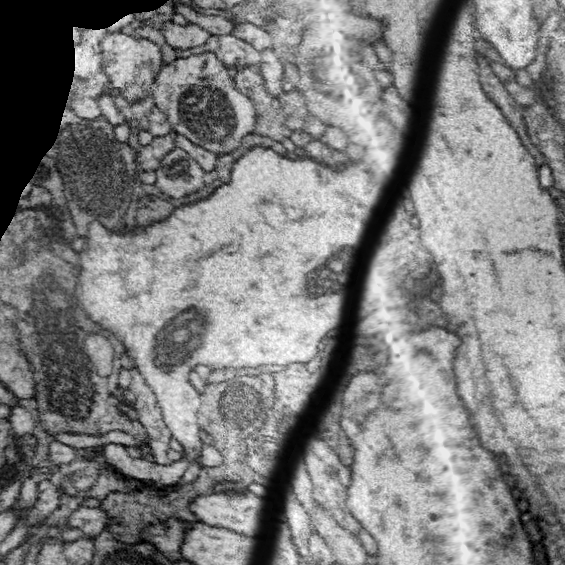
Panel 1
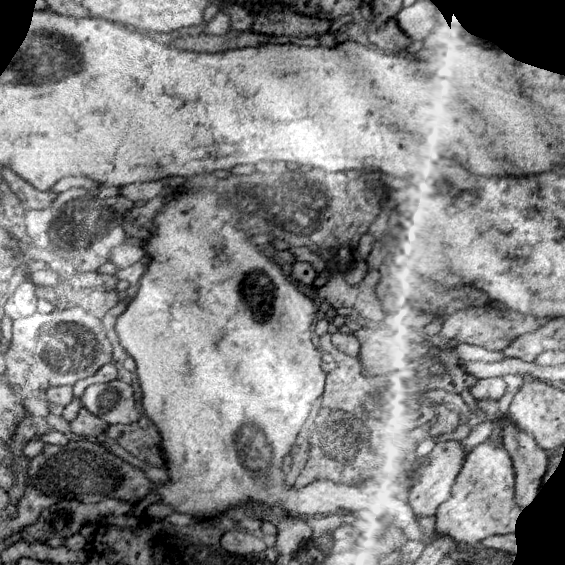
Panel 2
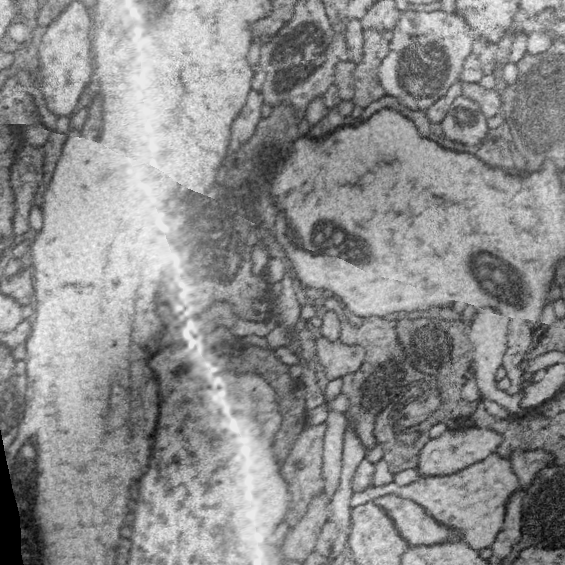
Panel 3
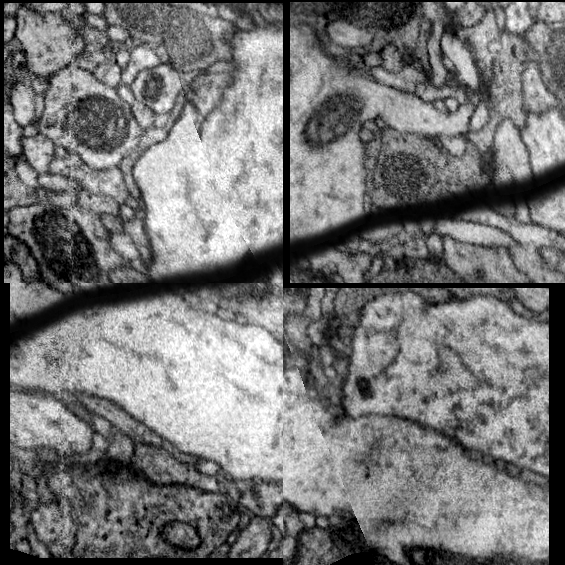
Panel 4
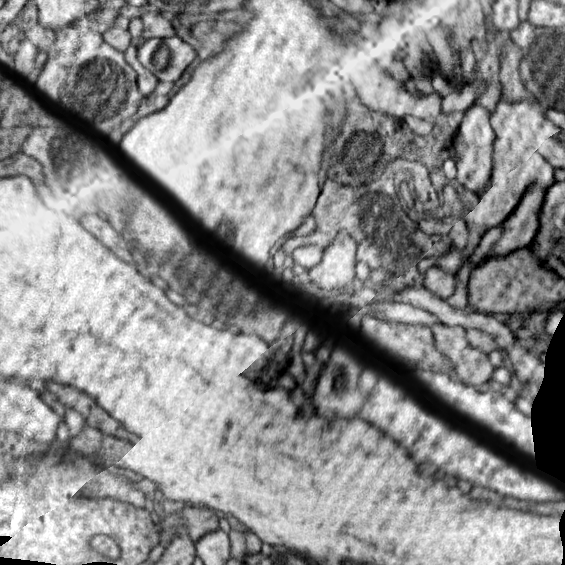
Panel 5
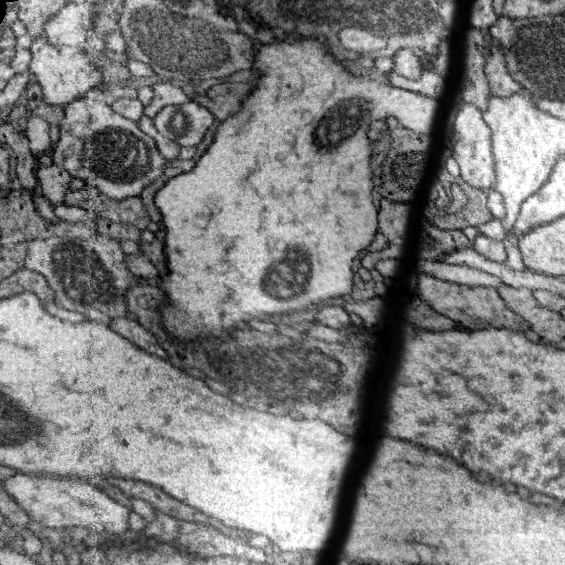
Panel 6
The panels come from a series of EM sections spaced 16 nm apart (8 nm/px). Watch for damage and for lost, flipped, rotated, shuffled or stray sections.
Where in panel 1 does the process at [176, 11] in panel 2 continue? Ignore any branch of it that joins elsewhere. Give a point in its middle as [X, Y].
[505, 17]

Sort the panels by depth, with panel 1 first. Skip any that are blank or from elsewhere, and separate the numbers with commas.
1, 3, 4, 6, 5, 2

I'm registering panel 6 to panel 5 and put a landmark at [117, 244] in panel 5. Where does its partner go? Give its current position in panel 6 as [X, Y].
[147, 341]

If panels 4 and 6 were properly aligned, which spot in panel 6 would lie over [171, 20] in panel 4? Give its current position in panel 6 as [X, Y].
[186, 31]

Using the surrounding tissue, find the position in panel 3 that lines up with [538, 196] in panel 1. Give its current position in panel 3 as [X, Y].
[46, 235]

